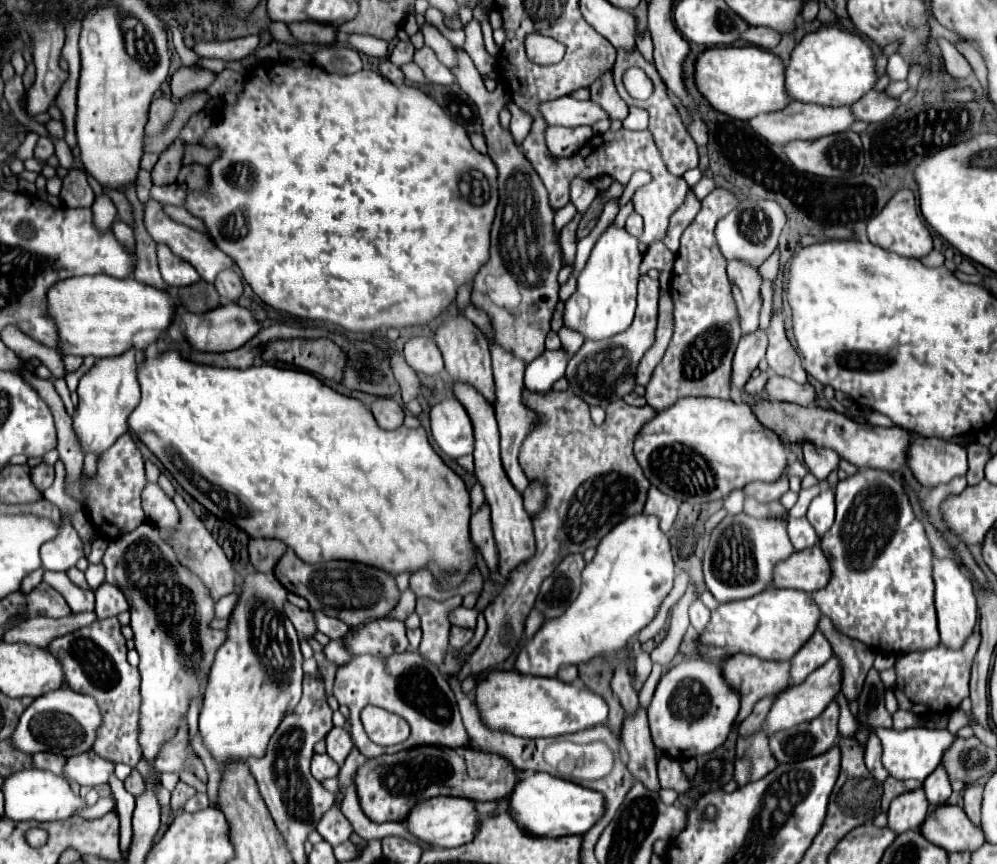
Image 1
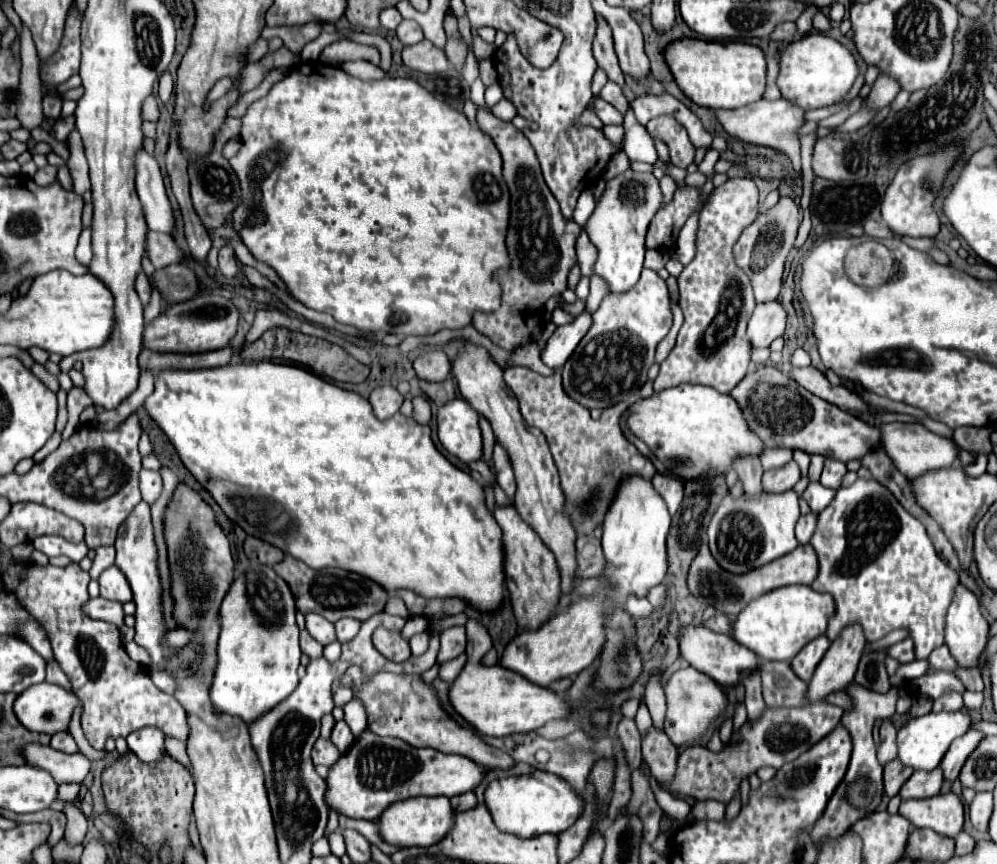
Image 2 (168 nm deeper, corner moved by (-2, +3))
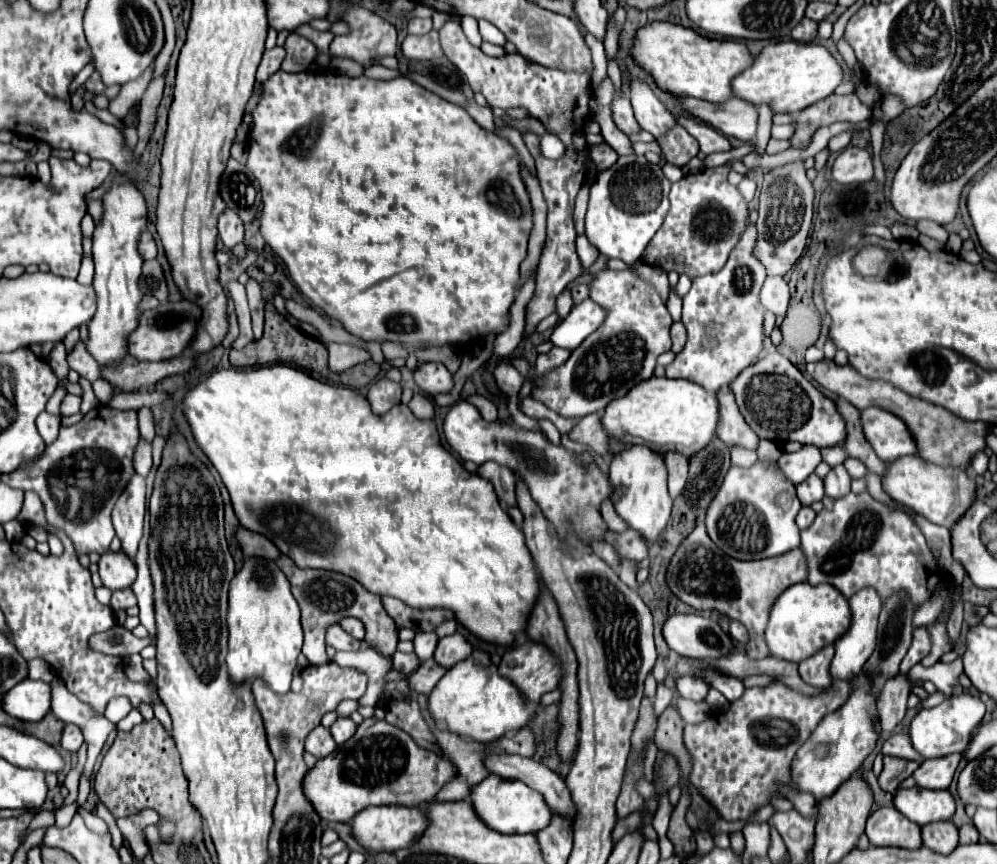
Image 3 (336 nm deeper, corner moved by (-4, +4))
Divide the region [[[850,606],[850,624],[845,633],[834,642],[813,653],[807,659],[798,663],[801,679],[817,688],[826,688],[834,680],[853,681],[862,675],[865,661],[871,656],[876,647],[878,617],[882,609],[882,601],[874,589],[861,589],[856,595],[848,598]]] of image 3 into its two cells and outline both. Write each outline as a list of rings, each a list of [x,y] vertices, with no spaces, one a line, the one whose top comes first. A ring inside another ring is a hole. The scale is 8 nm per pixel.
[[[861,589],[856,595],[848,598],[850,606],[850,624],[845,633],[834,642],[834,656],[830,661],[829,672],[832,680],[853,681],[862,675],[865,661],[876,647],[878,617],[882,609],[882,601],[874,589]]]
[[[826,645],[813,653],[813,656],[798,663],[799,676],[806,684],[817,688],[826,688],[828,685],[832,685],[834,680],[830,675],[829,666],[833,656],[834,645]]]

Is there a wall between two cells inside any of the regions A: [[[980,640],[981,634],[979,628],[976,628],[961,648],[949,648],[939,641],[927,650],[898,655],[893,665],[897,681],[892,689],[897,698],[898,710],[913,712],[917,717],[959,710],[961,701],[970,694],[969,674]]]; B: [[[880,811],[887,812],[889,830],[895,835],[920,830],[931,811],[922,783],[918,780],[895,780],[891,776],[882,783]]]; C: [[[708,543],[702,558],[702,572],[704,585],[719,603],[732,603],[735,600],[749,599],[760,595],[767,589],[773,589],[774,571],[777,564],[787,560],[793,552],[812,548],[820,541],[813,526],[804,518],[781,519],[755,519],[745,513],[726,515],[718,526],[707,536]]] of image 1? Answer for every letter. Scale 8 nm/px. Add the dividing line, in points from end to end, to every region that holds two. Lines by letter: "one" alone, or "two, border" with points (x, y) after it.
A: one
B: two, border (921, 789), (918, 788), (901, 793), (889, 804), (887, 811)
C: two, border (787, 520), (787, 534), (790, 543), (796, 550)

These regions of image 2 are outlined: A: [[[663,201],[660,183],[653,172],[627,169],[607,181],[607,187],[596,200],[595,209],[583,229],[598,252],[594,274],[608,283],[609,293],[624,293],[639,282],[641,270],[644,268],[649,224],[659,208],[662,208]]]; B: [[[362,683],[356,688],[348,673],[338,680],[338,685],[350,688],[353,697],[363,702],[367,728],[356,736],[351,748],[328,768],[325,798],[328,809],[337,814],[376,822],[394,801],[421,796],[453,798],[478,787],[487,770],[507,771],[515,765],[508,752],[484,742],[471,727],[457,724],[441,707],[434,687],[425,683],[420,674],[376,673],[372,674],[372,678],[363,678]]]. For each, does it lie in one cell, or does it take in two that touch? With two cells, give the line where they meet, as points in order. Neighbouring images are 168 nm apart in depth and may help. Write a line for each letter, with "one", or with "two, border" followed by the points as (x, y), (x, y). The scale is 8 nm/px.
A: one
B: two, border (367, 728), (380, 735), (398, 736), (413, 746), (466, 756), (486, 770)

